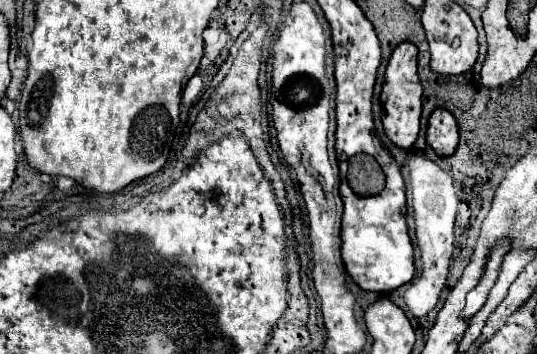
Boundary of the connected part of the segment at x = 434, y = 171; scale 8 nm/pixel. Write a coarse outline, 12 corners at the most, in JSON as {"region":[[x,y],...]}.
{"region":[[429,158],[407,162],[423,272],[403,298],[411,314],[437,304],[453,256],[459,200]]}

